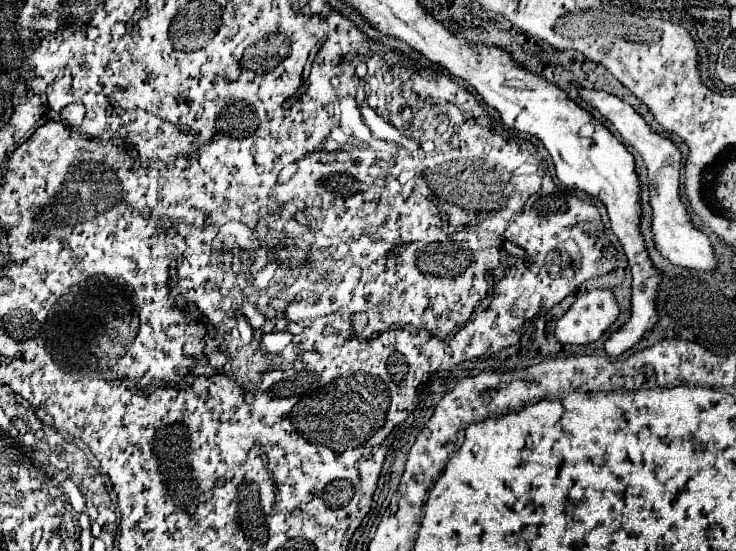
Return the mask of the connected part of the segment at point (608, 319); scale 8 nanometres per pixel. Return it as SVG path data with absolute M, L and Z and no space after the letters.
M592 289L580 295L574 305L556 321L554 335L560 343L592 343L618 317L618 303L606 289Z

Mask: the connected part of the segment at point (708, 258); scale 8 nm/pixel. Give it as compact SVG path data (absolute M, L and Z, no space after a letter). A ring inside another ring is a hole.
M584 87L578 89L578 95L582 101L592 105L596 111L600 111L600 115L608 123L612 123L612 127L618 131L618 135L642 155L646 169L648 169L648 183L652 187L650 189L650 193L652 193L650 209L652 209L652 235L654 235L656 249L674 265L688 267L688 269L702 271L702 273L712 271L718 261L714 257L710 239L690 223L686 207L680 201L680 159L682 159L682 155L676 149L676 145L670 139L654 133L646 125L646 121L628 103L624 103L616 95L610 95L606 91L596 91L596 89L584 89Z

